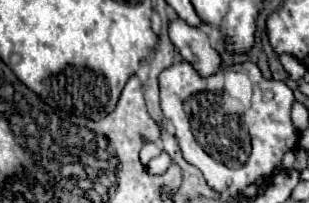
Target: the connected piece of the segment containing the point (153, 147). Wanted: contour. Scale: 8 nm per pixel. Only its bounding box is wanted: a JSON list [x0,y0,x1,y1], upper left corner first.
[140,143,160,165]

